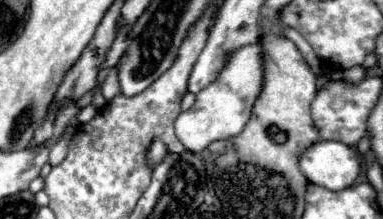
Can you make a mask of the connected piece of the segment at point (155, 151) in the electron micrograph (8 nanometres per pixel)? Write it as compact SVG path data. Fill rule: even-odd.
M155 138L153 144L147 148L145 152L145 160L149 168L155 168L157 164L161 164L161 160L167 156L167 144L163 142L163 138Z

